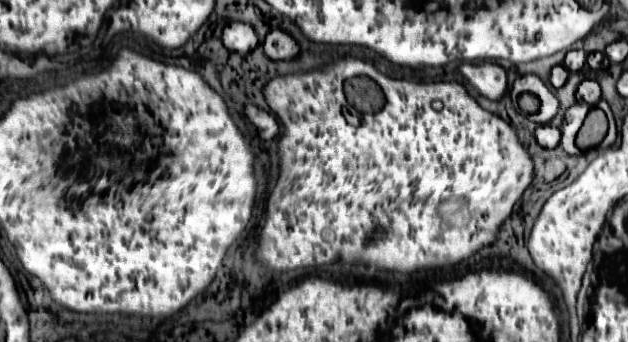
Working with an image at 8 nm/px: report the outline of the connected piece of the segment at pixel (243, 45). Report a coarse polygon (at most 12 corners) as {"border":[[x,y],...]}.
{"border":[[230,22],[222,40],[228,50],[246,56],[258,46],[254,28]]}

